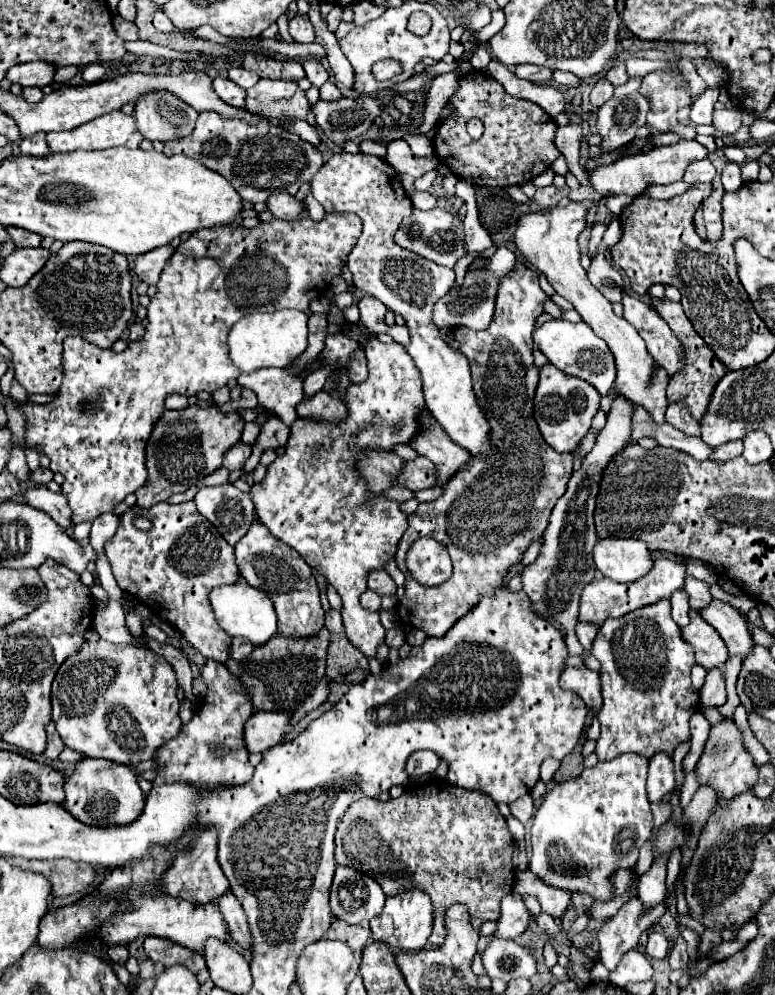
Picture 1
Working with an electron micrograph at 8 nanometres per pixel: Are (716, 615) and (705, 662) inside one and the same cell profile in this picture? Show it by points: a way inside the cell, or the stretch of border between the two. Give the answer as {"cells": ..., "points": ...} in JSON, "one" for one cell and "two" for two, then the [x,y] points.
{"cells":"two","points":[[699,611],[700,616],[718,631],[722,640],[726,643],[729,657]]}

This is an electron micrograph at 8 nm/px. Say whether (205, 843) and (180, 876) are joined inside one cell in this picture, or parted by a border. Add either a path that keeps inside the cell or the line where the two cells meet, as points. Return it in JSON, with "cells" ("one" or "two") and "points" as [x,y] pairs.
{"cells":"one","points":[[189,859]]}

